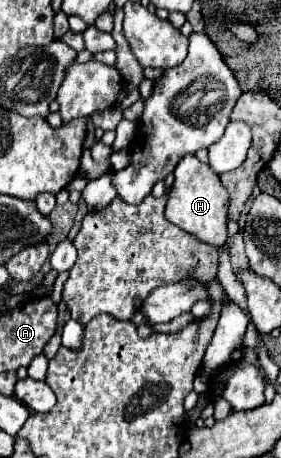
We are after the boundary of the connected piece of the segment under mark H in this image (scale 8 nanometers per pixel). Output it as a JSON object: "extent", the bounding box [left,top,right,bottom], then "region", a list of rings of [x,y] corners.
{"extent":[166,155,228,247],"region":[[[184,155],[174,169],[174,183],[168,191],[166,219],[178,225],[182,231],[192,233],[200,241],[214,247],[226,241],[226,213],[228,213],[228,191],[222,187],[220,177],[210,169],[208,163],[196,159],[196,155]]]}

